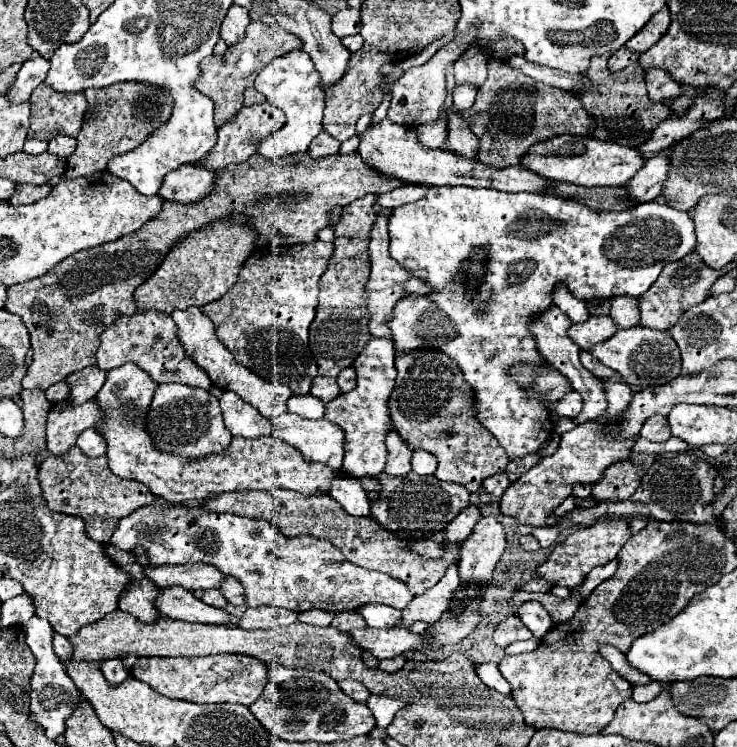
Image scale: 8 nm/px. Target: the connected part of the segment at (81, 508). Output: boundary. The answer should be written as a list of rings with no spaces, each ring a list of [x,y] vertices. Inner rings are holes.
[[[71,447],[63,455],[47,455],[39,467],[39,481],[49,509],[81,517],[87,527],[87,537],[97,543],[109,543],[119,519],[147,503],[155,503],[155,495],[143,483],[117,477],[109,469],[107,457],[87,457],[79,447]]]

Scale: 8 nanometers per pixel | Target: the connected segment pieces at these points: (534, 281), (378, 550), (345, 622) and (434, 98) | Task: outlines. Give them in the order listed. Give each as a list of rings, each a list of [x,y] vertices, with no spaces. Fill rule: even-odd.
[[[429,187],[425,197],[391,213],[389,239],[391,257],[413,277],[431,285],[435,293],[445,295],[445,301],[423,301],[407,297],[395,303],[391,319],[387,321],[395,349],[399,353],[409,353],[415,349],[439,349],[455,359],[463,371],[463,379],[471,387],[477,421],[499,441],[509,459],[537,453],[539,447],[555,431],[545,399],[541,395],[529,395],[509,375],[509,367],[515,365],[545,367],[529,325],[555,305],[555,285],[565,285],[567,291],[579,301],[611,299],[617,295],[639,297],[657,281],[661,269],[667,263],[677,261],[695,249],[695,229],[689,213],[675,211],[673,207],[657,201],[641,203],[625,211],[591,211],[579,201],[563,199],[557,195],[527,191],[511,195],[503,191],[473,187]],[[473,249],[489,251],[489,261],[483,265],[483,279],[467,285],[469,281],[457,275],[463,271],[463,263],[471,257]]]
[[[275,489],[275,491],[237,491],[237,493],[223,493],[223,495],[217,495],[217,497],[209,497],[205,499],[205,509],[209,511],[215,511],[215,513],[237,513],[237,515],[243,515],[243,517],[263,517],[267,521],[271,521],[275,527],[281,529],[283,535],[287,537],[295,537],[295,535],[313,535],[313,537],[319,537],[319,539],[327,539],[331,541],[335,547],[339,547],[343,551],[343,555],[359,565],[359,567],[365,567],[365,569],[375,569],[375,571],[383,571],[399,581],[403,581],[409,591],[413,595],[423,595],[427,589],[431,589],[441,577],[443,577],[443,571],[451,565],[451,563],[457,563],[459,559],[459,545],[457,547],[447,547],[443,557],[441,559],[423,559],[421,555],[415,555],[411,551],[407,551],[407,541],[403,539],[397,539],[393,533],[389,533],[387,529],[383,529],[375,519],[371,517],[353,517],[349,513],[345,513],[345,509],[329,495],[299,495],[295,491],[287,491],[287,489]]]
[[[343,611],[339,615],[335,615],[333,627],[337,627],[341,633],[347,633],[351,629],[357,629],[357,627],[365,627],[365,619],[359,615],[359,611]]]
[[[471,29],[467,33],[463,33],[461,37],[455,37],[453,41],[445,43],[425,65],[421,67],[413,67],[409,69],[397,83],[387,85],[383,81],[383,93],[391,93],[391,105],[389,105],[389,113],[387,117],[395,123],[403,123],[407,127],[417,127],[423,123],[431,123],[431,119],[439,119],[439,115],[443,113],[443,101],[447,97],[447,89],[445,89],[445,67],[455,63],[465,49],[475,41],[477,31]]]

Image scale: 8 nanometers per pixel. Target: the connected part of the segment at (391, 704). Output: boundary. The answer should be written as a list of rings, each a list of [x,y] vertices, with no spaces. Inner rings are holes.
[[[371,695],[367,699],[367,707],[373,711],[375,719],[377,719],[377,727],[385,729],[389,725],[389,719],[393,719],[393,715],[403,709],[407,705],[405,699],[387,699],[387,697],[379,697],[379,695]]]

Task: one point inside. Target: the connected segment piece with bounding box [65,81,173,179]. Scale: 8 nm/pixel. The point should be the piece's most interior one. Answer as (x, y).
(120, 117)

